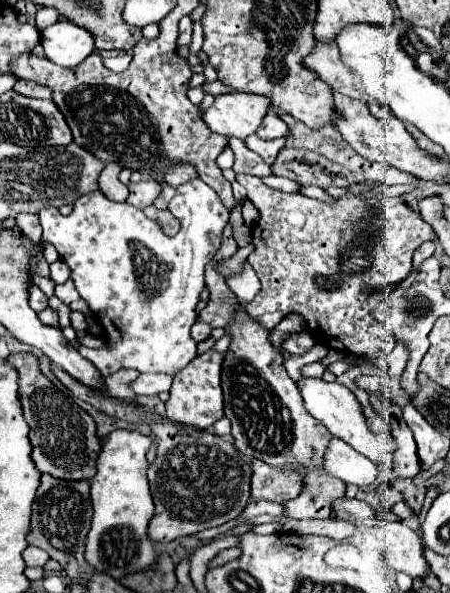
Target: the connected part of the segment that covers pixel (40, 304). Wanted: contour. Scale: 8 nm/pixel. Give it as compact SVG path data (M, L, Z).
M29 285L27 293L29 293L29 305L31 305L31 309L35 309L39 313L39 311L43 311L47 307L47 297L45 297L45 293L37 285Z

